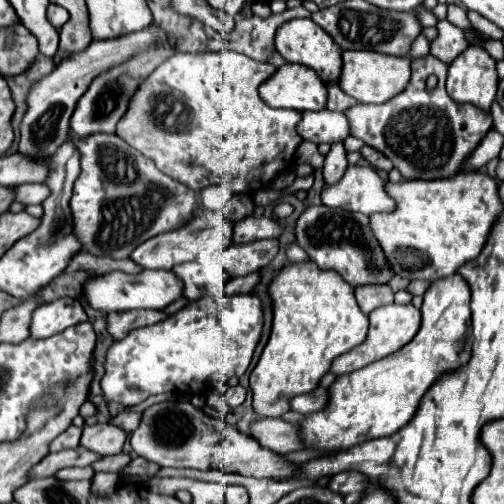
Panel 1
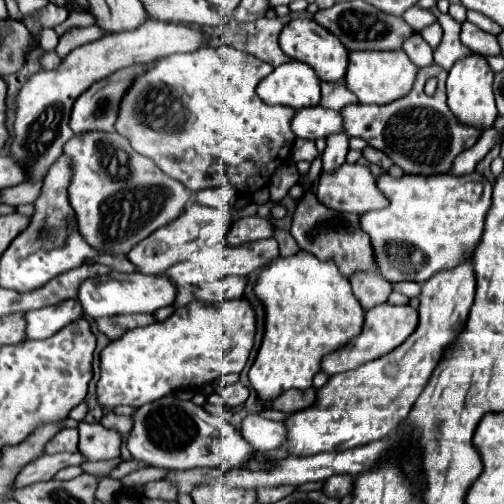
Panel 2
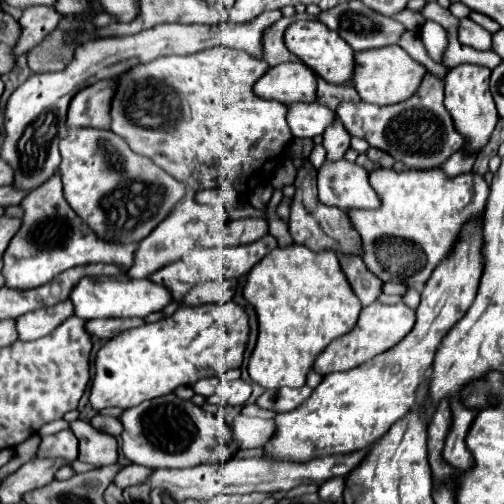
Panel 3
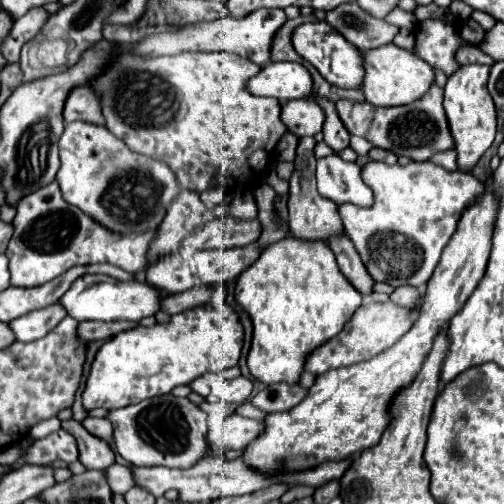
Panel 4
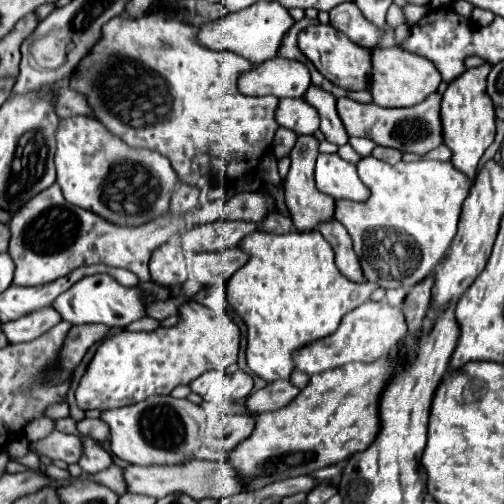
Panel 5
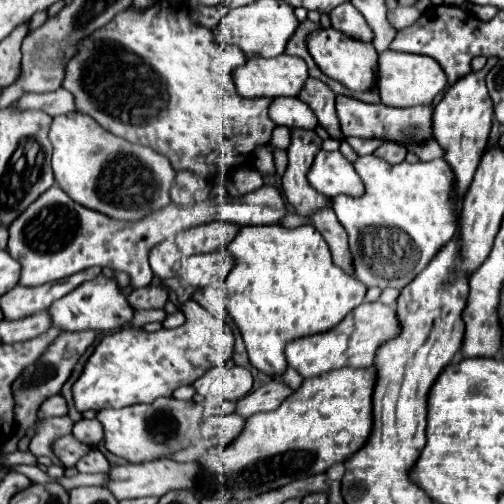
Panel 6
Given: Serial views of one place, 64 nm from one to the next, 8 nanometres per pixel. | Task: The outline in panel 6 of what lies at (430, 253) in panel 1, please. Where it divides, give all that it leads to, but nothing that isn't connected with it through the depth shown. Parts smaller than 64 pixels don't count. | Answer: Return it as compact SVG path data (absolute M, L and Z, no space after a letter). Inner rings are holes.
M360 156L354 162L354 170L364 182L366 192L358 198L354 196L336 196L332 200L332 210L338 216L338 222L344 226L348 234L348 244L352 252L352 266L354 266L354 278L360 280L366 286L378 286L378 288L404 288L410 284L434 258L434 254L454 236L456 232L456 216L452 208L452 186L454 186L454 174L446 160L430 160L430 162L400 162L400 164L388 164L386 160L380 160L378 156Z

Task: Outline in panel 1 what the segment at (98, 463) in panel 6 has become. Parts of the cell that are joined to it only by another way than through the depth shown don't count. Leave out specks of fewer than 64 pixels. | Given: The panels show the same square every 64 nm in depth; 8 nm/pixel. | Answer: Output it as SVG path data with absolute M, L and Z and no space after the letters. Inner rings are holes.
M94 424L94 426L84 426L82 428L82 438L80 446L88 448L90 452L104 456L114 456L122 452L126 434L112 426L112 424Z

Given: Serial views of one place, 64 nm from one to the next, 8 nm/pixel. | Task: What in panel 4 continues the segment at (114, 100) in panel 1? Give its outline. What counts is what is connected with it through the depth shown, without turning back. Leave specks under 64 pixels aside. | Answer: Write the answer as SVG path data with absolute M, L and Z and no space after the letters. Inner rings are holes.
M78 86L72 88L66 104L64 104L64 120L74 122L74 120L86 120L92 124L104 124L102 112L100 112L100 100L88 86Z

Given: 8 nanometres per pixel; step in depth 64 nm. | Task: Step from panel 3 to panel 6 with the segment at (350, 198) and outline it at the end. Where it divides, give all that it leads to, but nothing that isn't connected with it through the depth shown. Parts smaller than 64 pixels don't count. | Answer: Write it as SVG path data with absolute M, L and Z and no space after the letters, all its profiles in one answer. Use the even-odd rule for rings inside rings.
M320 150L308 170L308 182L320 194L334 198L338 194L362 196L364 184L356 174L352 162L348 162L338 150L326 152Z

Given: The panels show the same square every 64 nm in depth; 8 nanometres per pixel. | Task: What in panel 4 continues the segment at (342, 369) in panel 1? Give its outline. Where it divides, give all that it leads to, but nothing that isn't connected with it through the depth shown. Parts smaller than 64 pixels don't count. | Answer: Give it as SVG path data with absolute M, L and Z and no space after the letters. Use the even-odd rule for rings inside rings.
M366 300L352 314L352 320L348 324L344 324L340 334L336 334L332 340L324 342L320 348L316 348L316 352L312 352L312 356L308 356L308 360L304 362L304 370L318 376L332 368L342 368L342 366L370 360L370 358L378 356L380 352L388 350L390 346L394 346L412 328L412 324L414 324L414 320L412 320L408 308L396 306L392 302L380 304L374 300Z

